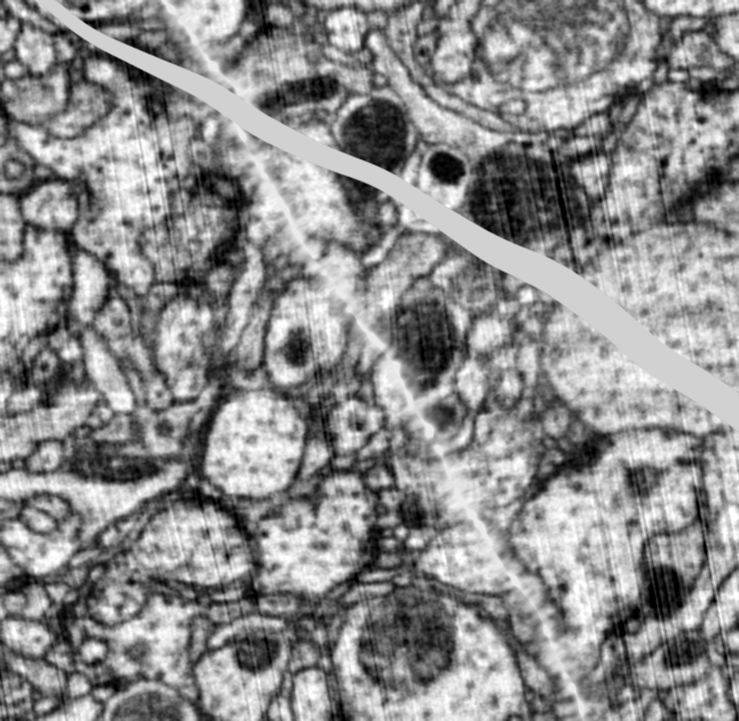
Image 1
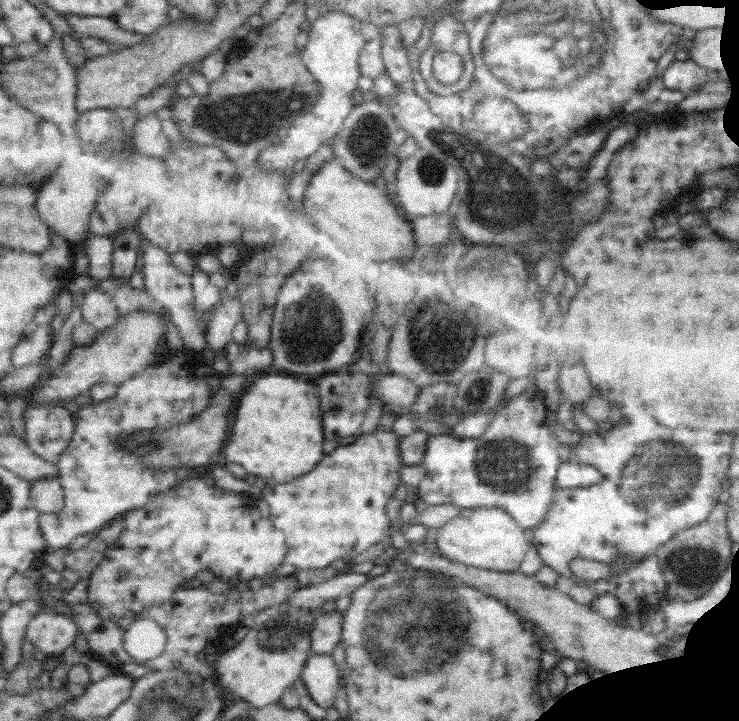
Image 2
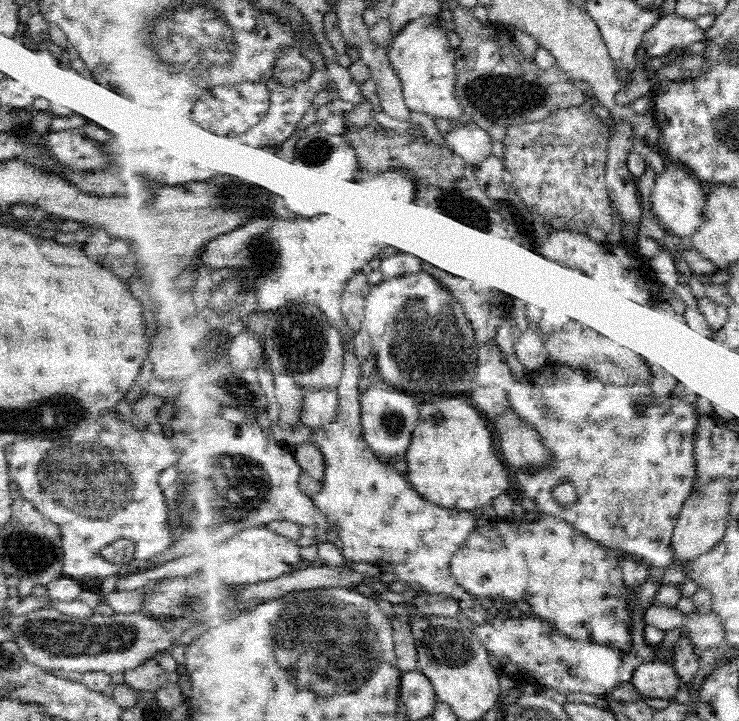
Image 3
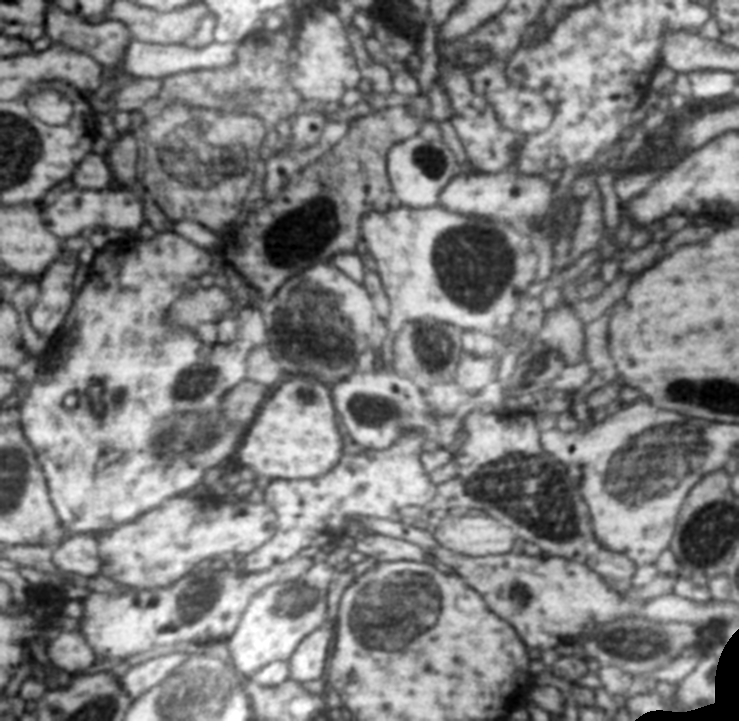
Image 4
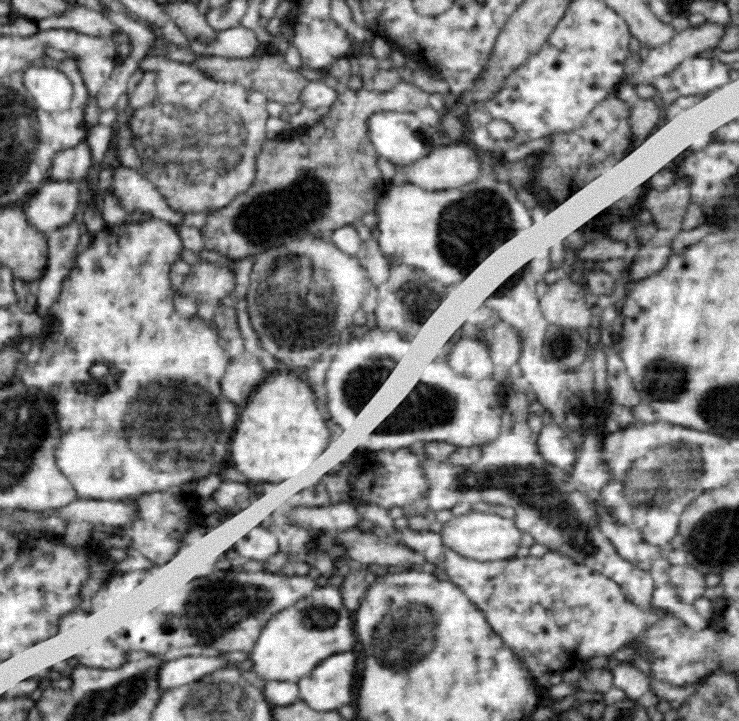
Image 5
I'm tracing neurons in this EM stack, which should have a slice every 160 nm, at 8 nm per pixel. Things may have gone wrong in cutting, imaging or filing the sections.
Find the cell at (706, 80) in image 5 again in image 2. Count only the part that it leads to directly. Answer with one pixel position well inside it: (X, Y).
(689, 77)

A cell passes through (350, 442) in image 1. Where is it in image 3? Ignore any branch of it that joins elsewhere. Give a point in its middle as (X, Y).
(317, 408)

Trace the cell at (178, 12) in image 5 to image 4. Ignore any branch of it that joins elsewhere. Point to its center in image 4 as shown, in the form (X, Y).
(144, 23)

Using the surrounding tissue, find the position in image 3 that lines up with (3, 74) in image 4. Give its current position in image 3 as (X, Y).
(727, 48)

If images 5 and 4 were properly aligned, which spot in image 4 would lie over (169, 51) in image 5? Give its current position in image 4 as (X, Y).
(171, 64)

